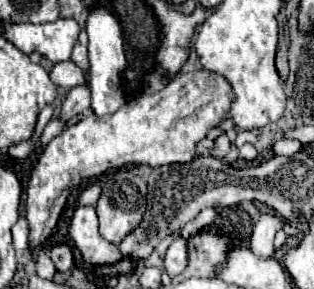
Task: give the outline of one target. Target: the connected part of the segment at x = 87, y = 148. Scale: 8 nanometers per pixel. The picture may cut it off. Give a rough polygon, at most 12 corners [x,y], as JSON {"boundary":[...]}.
{"boundary":[[200,68],[44,148],[26,192],[30,248],[84,178],[182,164],[234,90]]}

